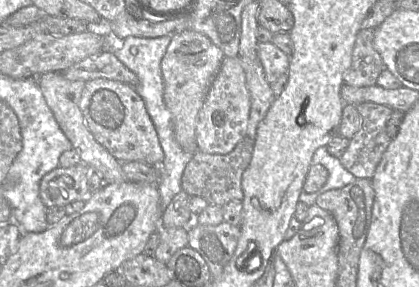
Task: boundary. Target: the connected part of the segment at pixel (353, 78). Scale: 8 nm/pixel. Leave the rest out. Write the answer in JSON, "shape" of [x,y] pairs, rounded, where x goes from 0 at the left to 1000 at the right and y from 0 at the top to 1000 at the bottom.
{"shape":[[[859,101],[840,178],[838,230],[819,254],[821,289],[845,303],[874,303],[900,293],[905,258],[921,240],[895,171],[893,101]]]}

